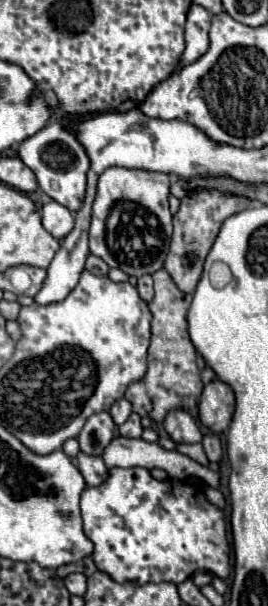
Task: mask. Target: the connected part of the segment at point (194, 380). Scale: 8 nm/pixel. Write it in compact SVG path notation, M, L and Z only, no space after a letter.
M159 270L153 274L155 280L155 298L149 302L153 314L151 322L151 346L145 378L129 384L125 398L131 402L133 412L139 416L149 416L155 422L161 422L169 410L193 410L203 390L201 370L197 368L197 350L191 344L187 332L187 310L191 304L191 294L175 288L175 282L167 272Z

